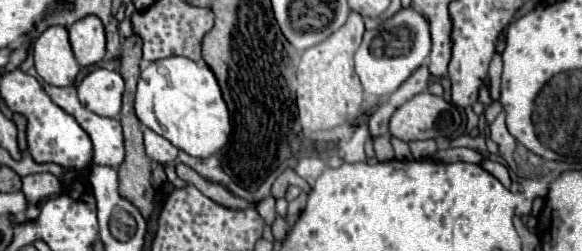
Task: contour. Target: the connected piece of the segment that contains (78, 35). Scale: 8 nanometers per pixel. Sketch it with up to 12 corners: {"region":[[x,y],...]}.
{"region":[[97,16],[69,28],[81,66],[105,56],[105,30]]}

